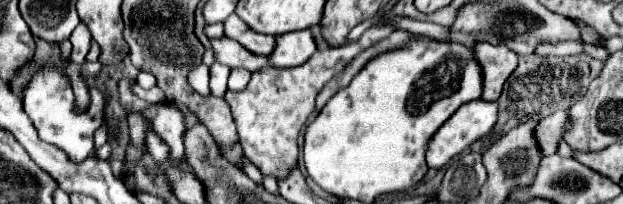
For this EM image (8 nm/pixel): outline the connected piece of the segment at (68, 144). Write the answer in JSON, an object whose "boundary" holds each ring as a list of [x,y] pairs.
{"boundary":[[[47,66],[45,70],[39,70],[23,90],[23,106],[39,138],[63,150],[67,158],[77,164],[93,154],[93,134],[103,122],[103,96],[97,88],[93,88],[89,94],[91,94],[91,108],[85,114],[75,114],[73,90],[55,66]]]}

